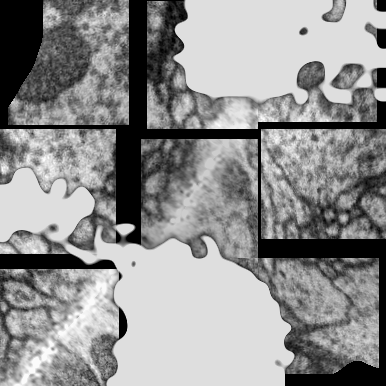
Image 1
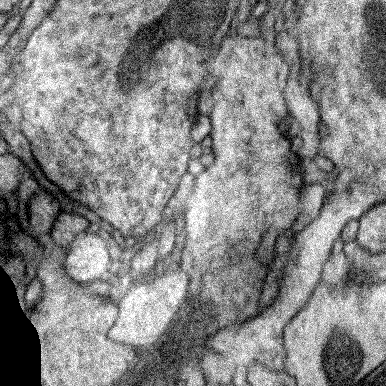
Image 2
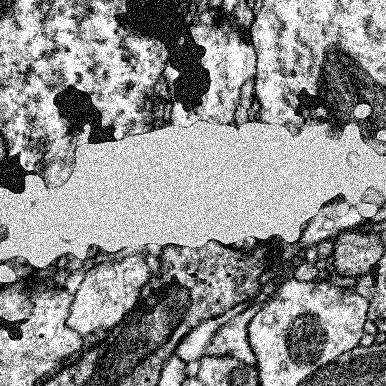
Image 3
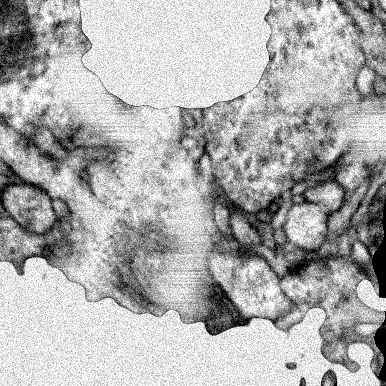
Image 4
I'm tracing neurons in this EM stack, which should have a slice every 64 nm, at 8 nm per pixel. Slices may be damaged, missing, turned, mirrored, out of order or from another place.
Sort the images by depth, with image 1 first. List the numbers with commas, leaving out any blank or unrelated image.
1, 2, 4, 3

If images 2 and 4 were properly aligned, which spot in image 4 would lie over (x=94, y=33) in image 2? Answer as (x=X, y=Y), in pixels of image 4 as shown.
(x=288, y=12)

